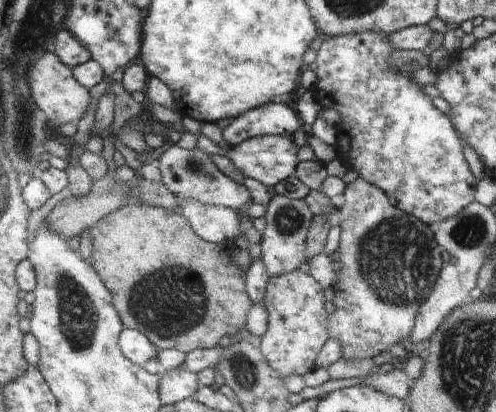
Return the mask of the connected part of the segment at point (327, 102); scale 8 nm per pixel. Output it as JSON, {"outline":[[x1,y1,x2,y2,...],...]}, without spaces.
{"outline":[[367,31,356,35,323,37,315,60,318,81,314,93,323,108,335,108,341,116,341,130,350,141,349,151,342,157,351,164,352,170,382,188,394,205,432,226,433,223,451,219,471,204,477,182,469,172,459,134,451,121,433,107,431,97,413,80,412,73,400,74,389,66,387,60,395,50,388,41,390,36]]}

